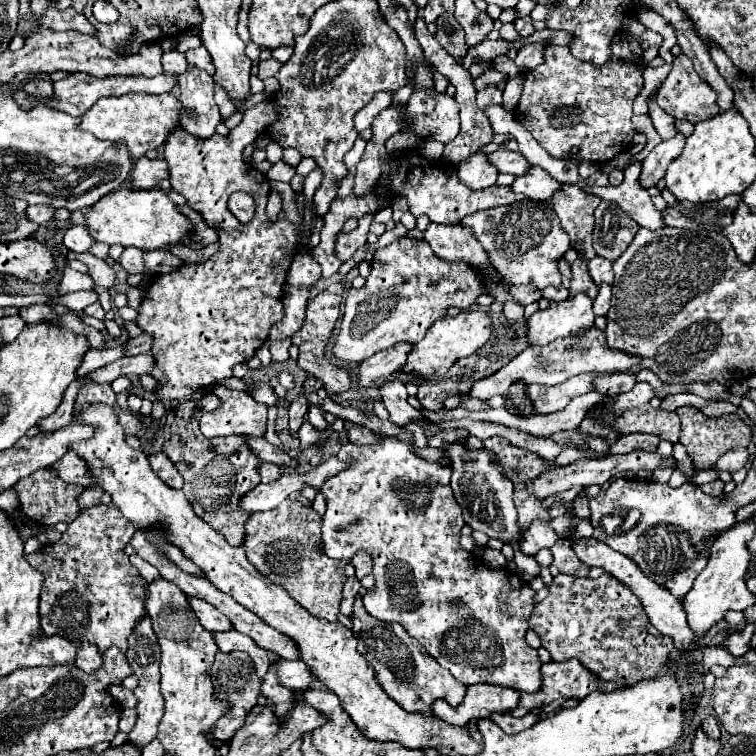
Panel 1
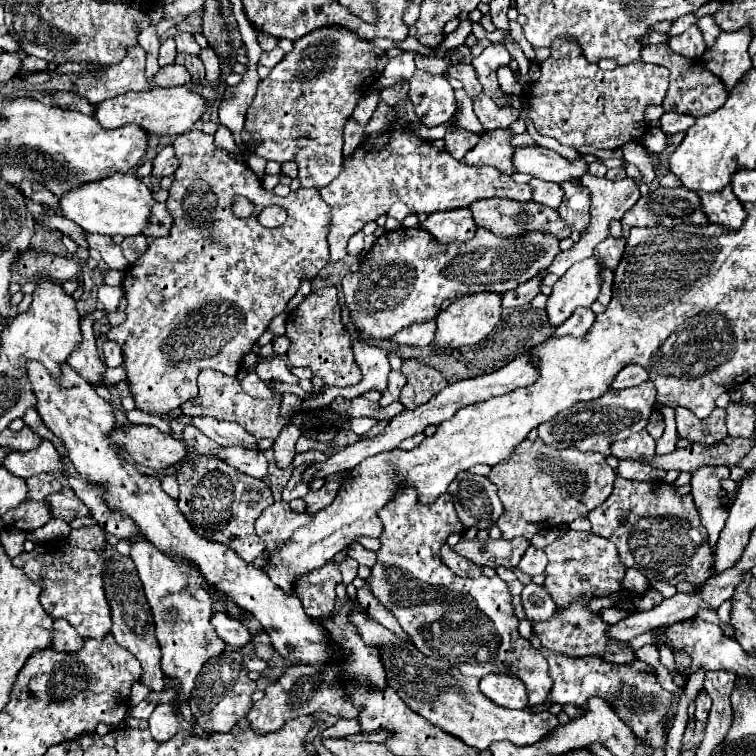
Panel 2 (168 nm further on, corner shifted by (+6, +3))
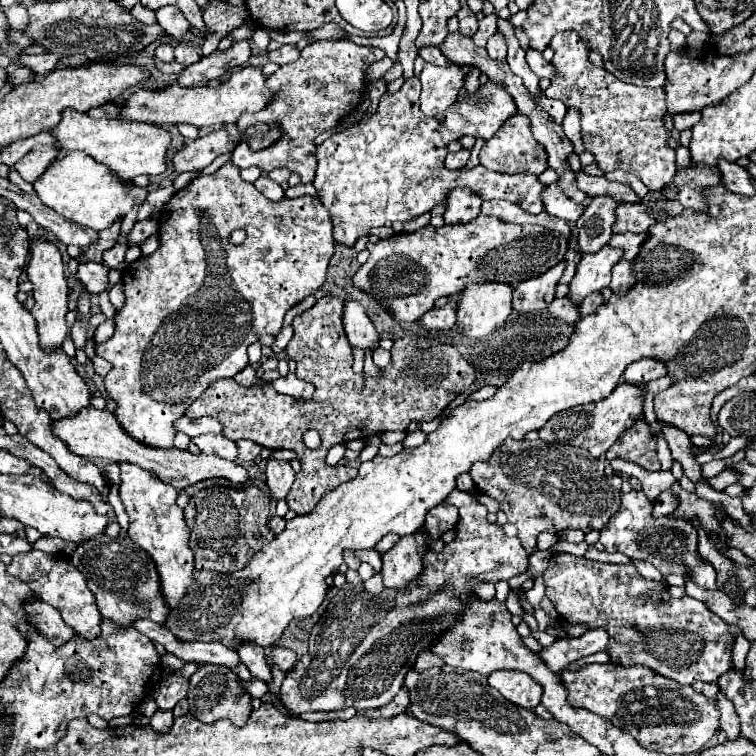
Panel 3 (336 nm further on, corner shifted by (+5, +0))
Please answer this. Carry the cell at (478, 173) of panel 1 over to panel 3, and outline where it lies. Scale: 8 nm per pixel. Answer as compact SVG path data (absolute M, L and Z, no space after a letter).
M515 113L513 117L509 117L495 133L495 137L485 141L481 149L481 165L497 173L533 173L533 175L541 175L549 167L545 147L533 137L529 117L523 113Z

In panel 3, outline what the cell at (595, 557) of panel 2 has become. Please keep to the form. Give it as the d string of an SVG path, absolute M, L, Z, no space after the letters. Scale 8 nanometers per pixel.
M553 553L543 579L547 597L561 621L607 631L609 645L605 653L609 653L615 665L645 665L681 685L717 681L731 665L731 649L727 645L733 645L733 635L729 625L689 595L673 599L665 583L643 579L633 565L599 563L569 553Z

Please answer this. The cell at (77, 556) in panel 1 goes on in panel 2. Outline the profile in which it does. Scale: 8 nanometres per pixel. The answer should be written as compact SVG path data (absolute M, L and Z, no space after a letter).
M94 524L72 530L66 538L36 544L32 552L22 552L12 562L16 566L24 566L28 578L42 586L40 604L48 616L54 620L68 620L84 640L104 640L112 630L112 608L104 592L104 572L108 566L104 552L106 532Z

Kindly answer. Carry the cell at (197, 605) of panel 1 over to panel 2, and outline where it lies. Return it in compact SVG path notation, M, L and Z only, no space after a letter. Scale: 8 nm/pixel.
M214 612L210 616L210 622L216 628L216 634L230 646L246 646L252 638L244 624L238 624L238 620L232 620L224 612Z

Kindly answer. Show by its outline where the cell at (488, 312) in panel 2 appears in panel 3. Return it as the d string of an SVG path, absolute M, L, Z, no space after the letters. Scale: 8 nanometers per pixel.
M473 283L469 287L465 287L465 291L461 293L461 301L459 301L459 311L457 311L457 327L463 335L467 337L485 337L491 331L495 331L499 325L505 323L505 319L511 313L511 293L513 293L513 285L509 283Z

